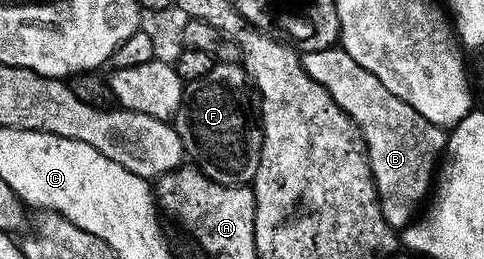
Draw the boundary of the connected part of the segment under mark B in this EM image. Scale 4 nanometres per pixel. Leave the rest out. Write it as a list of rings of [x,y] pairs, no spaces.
[[[342,47],[304,52],[301,60],[306,73],[329,91],[330,97],[358,127],[366,143],[382,217],[392,229],[405,229],[414,220],[415,205],[424,199],[430,185],[432,188],[439,158],[446,150],[446,130],[413,111],[413,107],[393,95],[371,71],[361,67]]]

